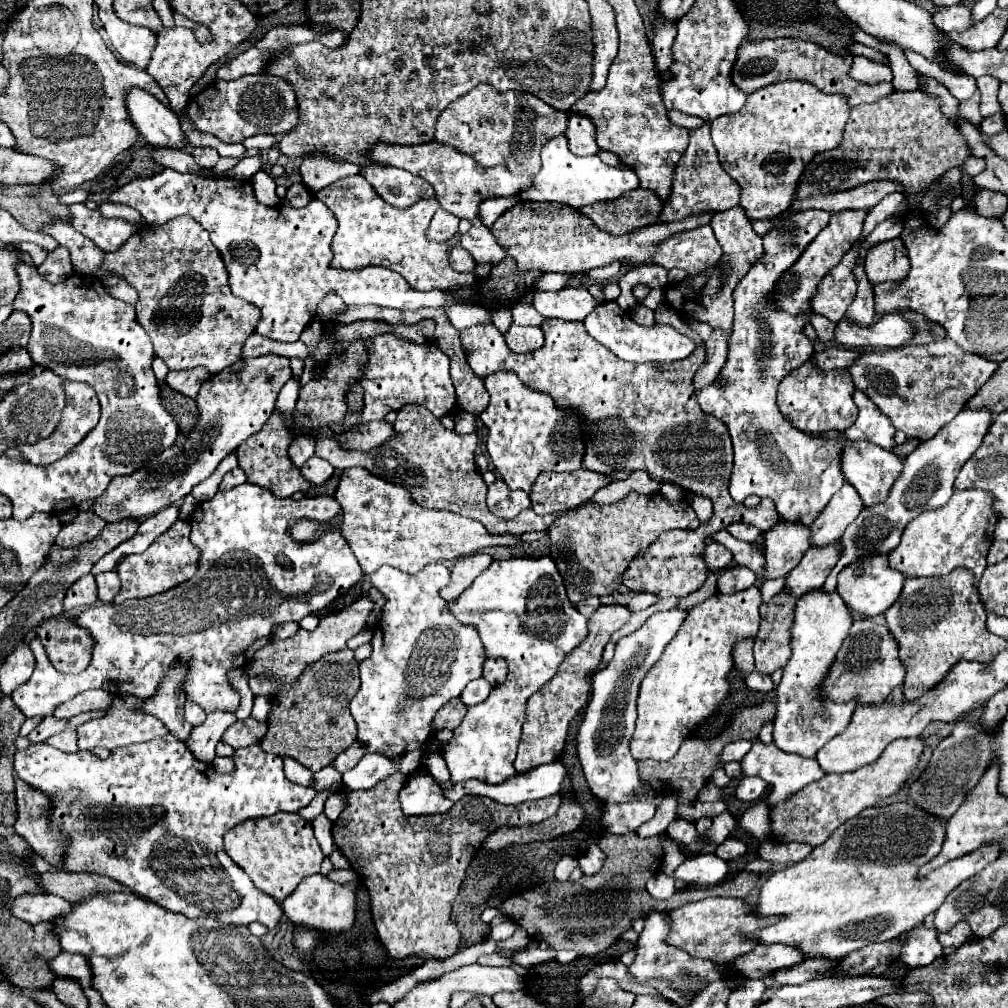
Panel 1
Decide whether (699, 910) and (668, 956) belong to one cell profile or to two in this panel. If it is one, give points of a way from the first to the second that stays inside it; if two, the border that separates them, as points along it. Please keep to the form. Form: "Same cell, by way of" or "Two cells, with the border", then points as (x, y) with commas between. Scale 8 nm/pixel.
Two cells, with the border (667, 913), (669, 917), (669, 933), (665, 940), (669, 946), (676, 946), (689, 953), (692, 957), (710, 960), (719, 966), (728, 967)

